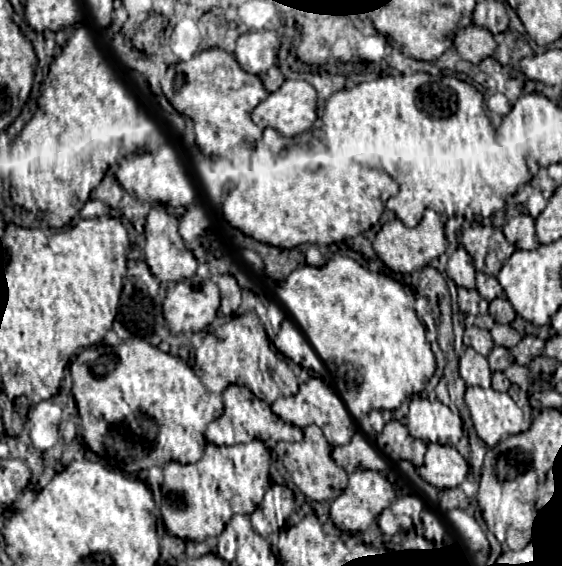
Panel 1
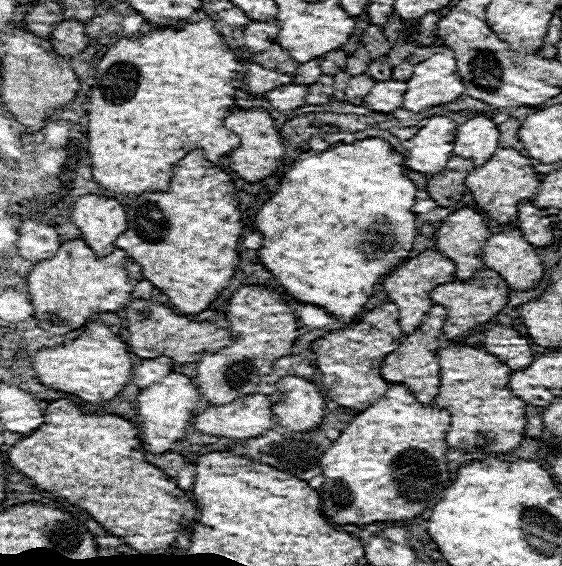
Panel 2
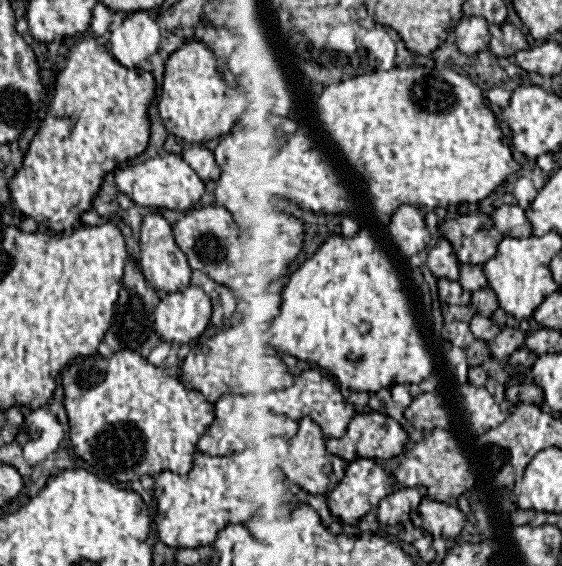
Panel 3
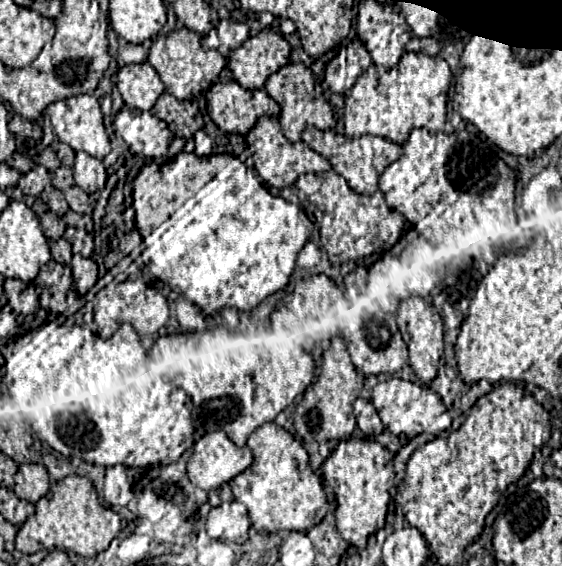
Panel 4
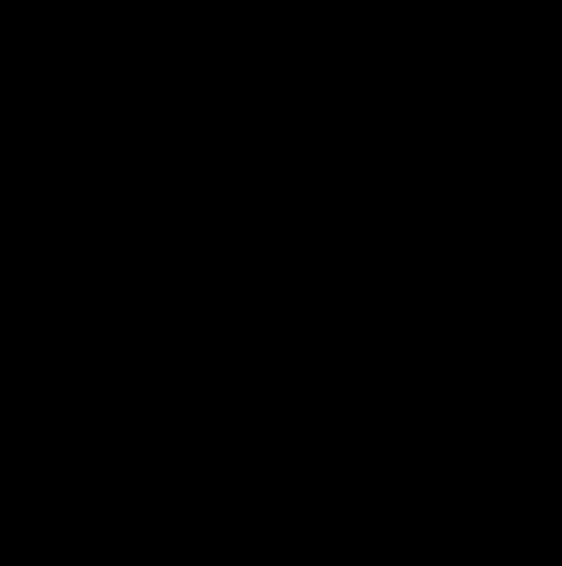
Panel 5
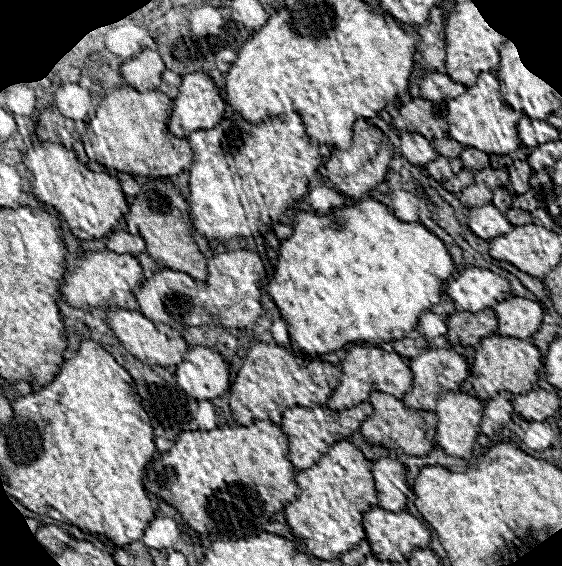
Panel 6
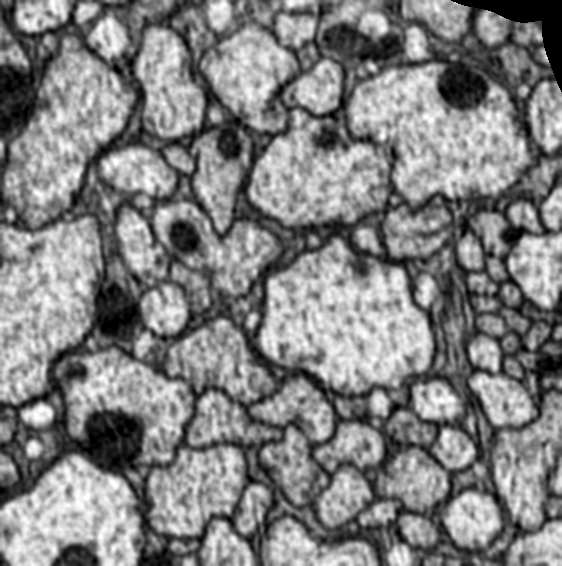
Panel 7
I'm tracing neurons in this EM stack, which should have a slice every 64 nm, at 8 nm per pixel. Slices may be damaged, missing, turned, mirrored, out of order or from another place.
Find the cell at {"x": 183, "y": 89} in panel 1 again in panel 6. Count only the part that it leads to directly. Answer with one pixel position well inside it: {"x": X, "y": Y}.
{"x": 128, "y": 134}

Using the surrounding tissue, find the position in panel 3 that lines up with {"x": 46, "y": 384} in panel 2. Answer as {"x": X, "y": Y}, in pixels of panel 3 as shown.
{"x": 169, "y": 63}

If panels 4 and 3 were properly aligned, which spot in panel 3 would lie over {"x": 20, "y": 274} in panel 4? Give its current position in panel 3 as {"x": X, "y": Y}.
{"x": 516, "y": 242}

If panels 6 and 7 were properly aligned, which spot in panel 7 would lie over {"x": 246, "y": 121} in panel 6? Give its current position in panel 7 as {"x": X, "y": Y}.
{"x": 347, "y": 131}

